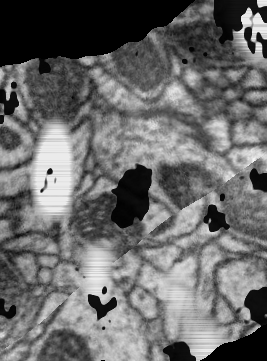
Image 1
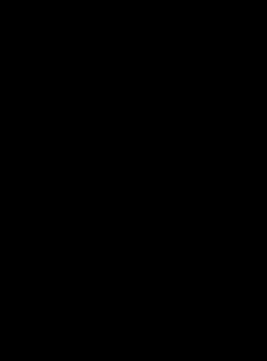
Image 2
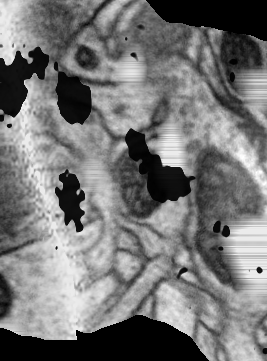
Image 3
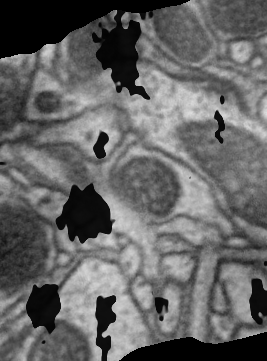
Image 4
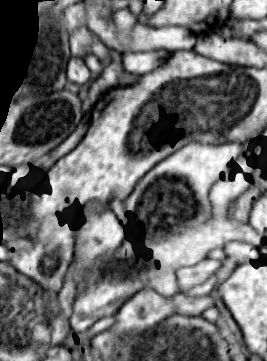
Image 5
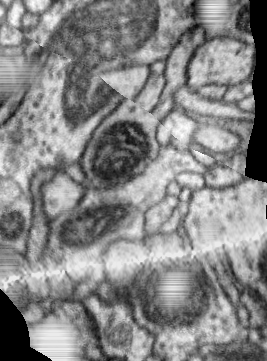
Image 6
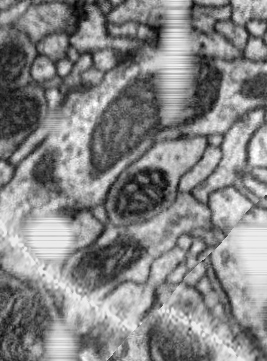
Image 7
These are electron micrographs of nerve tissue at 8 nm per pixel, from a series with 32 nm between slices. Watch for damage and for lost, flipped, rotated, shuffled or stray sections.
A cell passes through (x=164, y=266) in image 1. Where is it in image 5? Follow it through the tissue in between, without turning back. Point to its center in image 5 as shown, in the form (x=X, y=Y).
(x=241, y=211)

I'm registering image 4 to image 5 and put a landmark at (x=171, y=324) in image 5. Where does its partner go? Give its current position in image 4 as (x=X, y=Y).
(x=44, y=230)

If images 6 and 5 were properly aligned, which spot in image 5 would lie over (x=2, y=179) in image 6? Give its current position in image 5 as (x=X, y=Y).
(x=49, y=212)

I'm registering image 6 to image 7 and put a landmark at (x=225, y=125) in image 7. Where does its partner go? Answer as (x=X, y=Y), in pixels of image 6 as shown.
(x=166, y=52)

